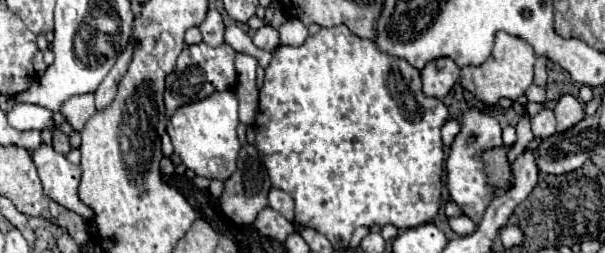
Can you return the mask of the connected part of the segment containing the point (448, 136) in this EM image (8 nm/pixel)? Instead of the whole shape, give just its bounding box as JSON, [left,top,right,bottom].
[441,118,461,150]

